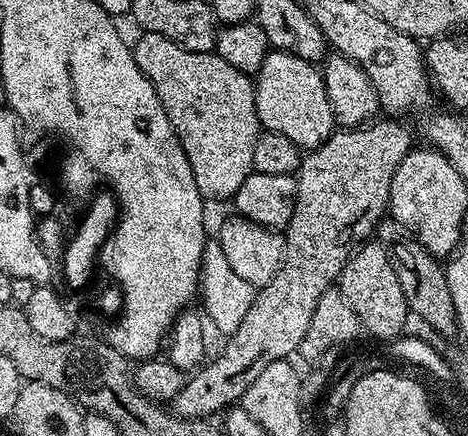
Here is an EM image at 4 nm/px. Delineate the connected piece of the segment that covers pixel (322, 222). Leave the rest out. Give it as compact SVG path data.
M383 120L371 121L365 126L358 127L357 130L335 129L334 133L330 135L329 140L327 140L325 144L313 147L313 149L303 157L302 166L298 169L296 175L298 180L298 195L296 196L294 211L292 212L292 220L284 231L286 240L286 259L280 268L280 272L276 272L274 279L255 293L254 303L248 308L244 320L240 320L240 328L236 328L236 332L225 339L226 351L224 351L223 354L216 355L214 362L213 358L207 361L193 377L186 381L184 388L180 388L180 392L176 392L176 396L172 403L173 413L179 414L181 418L201 418L203 420L213 419L215 417L213 414L219 413L218 415L221 415L227 408L241 403L244 392L248 392L248 388L252 388L252 380L256 380L256 376L260 376L260 372L264 372L264 368L268 368L268 364L289 359L291 357L290 353L292 353L293 350L295 353L295 351L301 347L302 341L304 340L304 332L308 332L308 324L312 320L312 312L316 312L316 304L320 304L320 296L324 296L324 292L331 289L331 287L337 283L338 278L342 274L342 269L344 269L346 262L350 259L351 253L357 250L363 242L367 241L367 239L377 231L379 222L387 217L388 207L390 205L392 176L396 176L396 168L400 164L400 160L404 160L404 156L412 148L410 130L408 127L401 126L401 124L398 123L401 121L398 120L386 120L390 122L382 121Z

